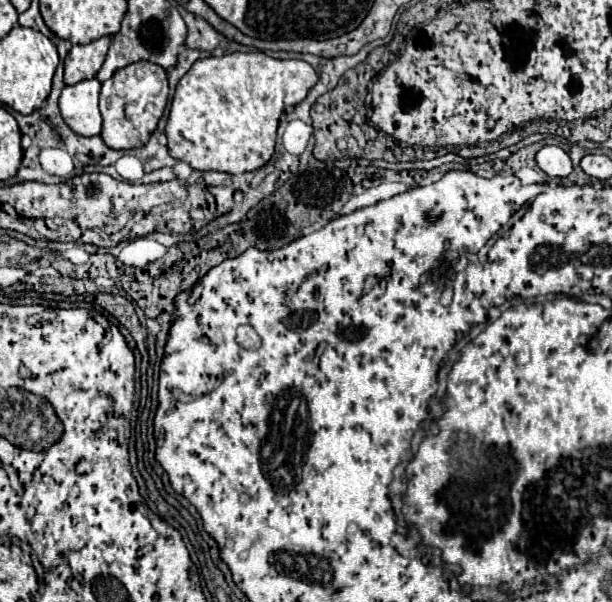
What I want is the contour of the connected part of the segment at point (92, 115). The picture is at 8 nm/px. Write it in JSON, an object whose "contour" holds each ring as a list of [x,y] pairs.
{"contour":[[[84,80],[74,86],[66,86],[60,94],[62,118],[80,136],[96,136],[102,130],[98,94],[98,80]]]}

